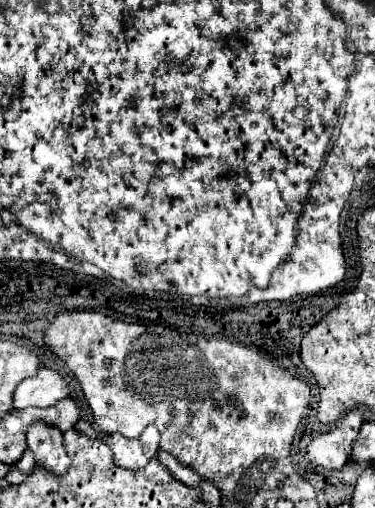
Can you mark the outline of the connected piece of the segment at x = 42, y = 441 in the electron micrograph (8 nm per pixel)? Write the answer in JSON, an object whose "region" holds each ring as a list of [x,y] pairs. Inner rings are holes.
{"region":[[[40,420],[26,432],[26,444],[34,454],[34,460],[52,474],[64,474],[70,468],[70,458],[64,450],[62,440],[64,438],[58,428],[44,426]]]}

